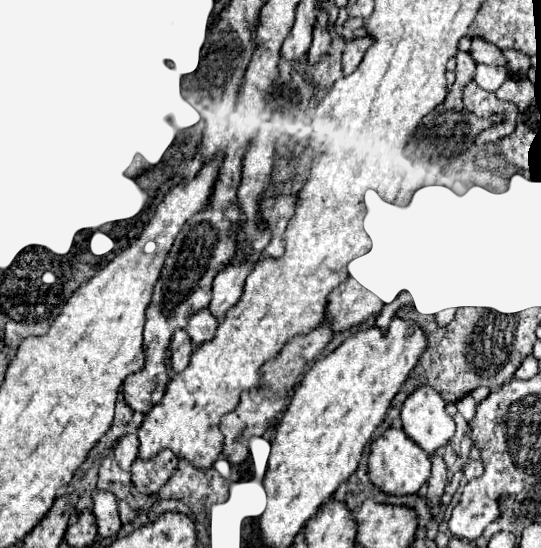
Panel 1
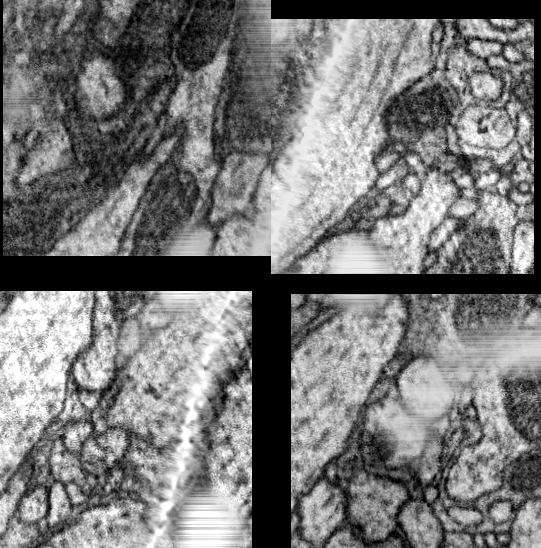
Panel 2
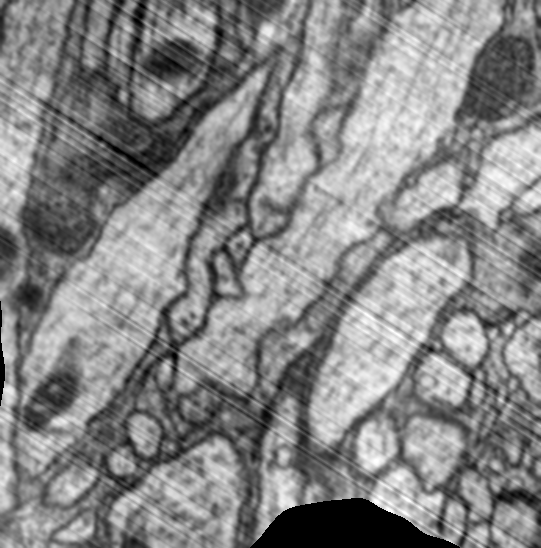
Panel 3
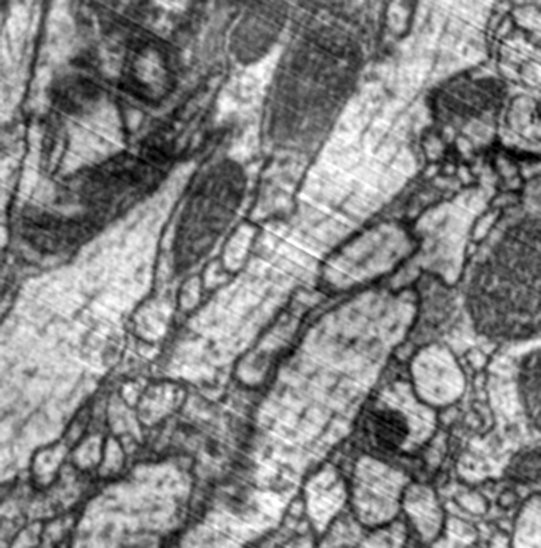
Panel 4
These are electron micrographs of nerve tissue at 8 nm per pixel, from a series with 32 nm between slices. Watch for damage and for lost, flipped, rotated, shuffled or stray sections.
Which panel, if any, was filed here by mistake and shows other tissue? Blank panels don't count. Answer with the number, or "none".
none

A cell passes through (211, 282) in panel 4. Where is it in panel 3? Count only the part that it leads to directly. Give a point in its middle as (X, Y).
(238, 245)

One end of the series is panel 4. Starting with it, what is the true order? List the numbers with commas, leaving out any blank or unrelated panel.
4, 2, 1, 3

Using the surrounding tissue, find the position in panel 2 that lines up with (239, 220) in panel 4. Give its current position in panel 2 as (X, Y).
(195, 228)

